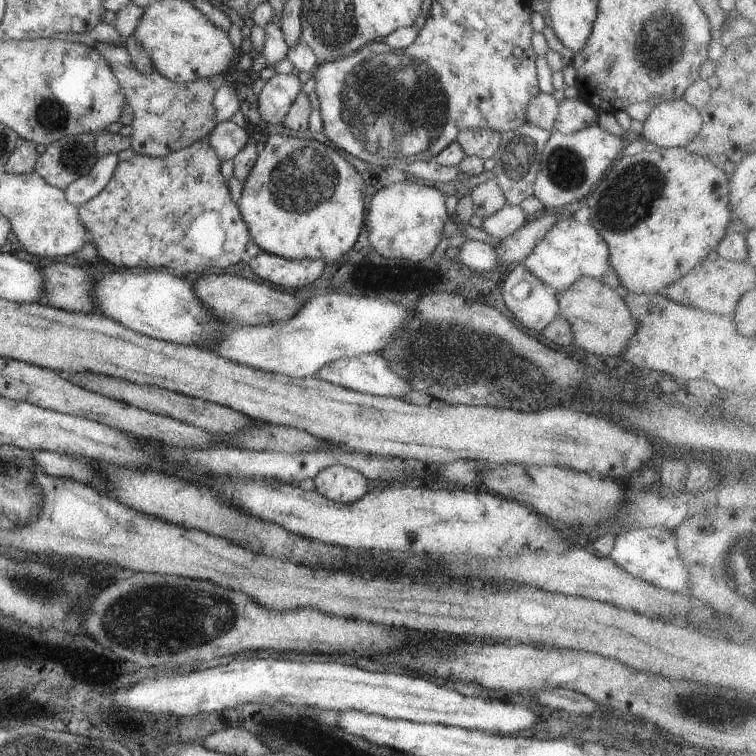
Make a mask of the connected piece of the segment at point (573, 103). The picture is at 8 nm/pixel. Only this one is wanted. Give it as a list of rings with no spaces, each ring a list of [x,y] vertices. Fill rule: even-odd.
[[[580,98],[564,99],[559,102],[559,109],[553,128],[565,135],[573,133],[583,129],[588,122],[594,120],[596,113],[598,114],[588,102],[584,102]]]

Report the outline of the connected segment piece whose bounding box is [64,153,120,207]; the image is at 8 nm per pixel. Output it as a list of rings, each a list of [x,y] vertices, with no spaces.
[[[116,153],[101,156],[88,174],[71,182],[64,191],[67,201],[79,207],[98,194],[108,184],[119,163]]]

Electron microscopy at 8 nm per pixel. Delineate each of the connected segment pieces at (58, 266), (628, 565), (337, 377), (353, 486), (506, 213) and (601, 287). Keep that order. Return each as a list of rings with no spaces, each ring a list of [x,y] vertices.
[[[53,262],[50,266],[42,267],[41,274],[44,286],[44,294],[40,294],[42,304],[76,314],[94,312],[91,296],[94,275],[62,262]]]
[[[644,527],[630,529],[623,532],[614,540],[609,557],[621,569],[630,574],[663,588],[667,591],[686,592],[689,588],[689,564],[679,553],[675,531],[668,531],[662,527]]]
[[[376,353],[361,354],[352,358],[342,357],[321,366],[313,375],[319,381],[326,381],[336,386],[341,386],[359,393],[370,393],[381,397],[402,398],[404,393],[412,391],[404,377],[398,376],[389,366],[387,361]]]
[[[342,465],[321,470],[313,480],[317,493],[343,505],[360,500],[368,492],[369,486],[369,480],[361,472]]]
[[[506,203],[500,210],[485,218],[480,228],[490,237],[501,241],[508,235],[514,234],[526,222],[526,219],[520,205]]]
[[[587,276],[580,277],[565,291],[556,292],[559,304],[557,318],[566,319],[571,324],[574,342],[598,356],[620,356],[628,339],[639,327],[639,323],[632,318],[626,301],[613,288]]]

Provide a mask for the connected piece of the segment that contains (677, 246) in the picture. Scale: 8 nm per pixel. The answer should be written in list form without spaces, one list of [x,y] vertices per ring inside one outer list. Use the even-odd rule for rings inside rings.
[[[651,147],[636,155],[622,154],[608,170],[607,174],[586,198],[590,211],[590,222],[602,235],[609,248],[609,264],[617,272],[619,281],[630,293],[660,293],[665,286],[680,280],[688,274],[712,250],[717,250],[720,241],[725,237],[728,228],[733,227],[729,206],[729,180],[722,168],[717,167],[703,156],[691,153],[685,147]]]

